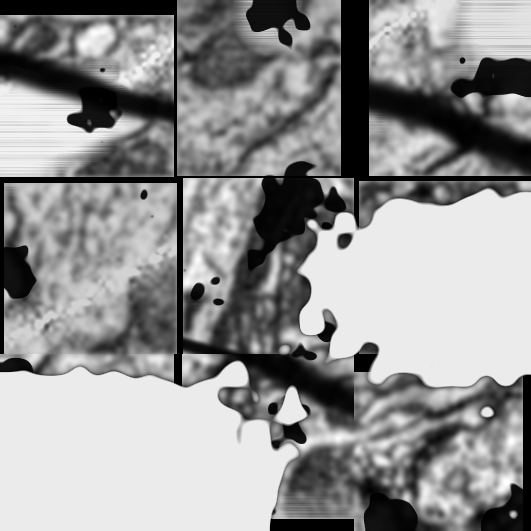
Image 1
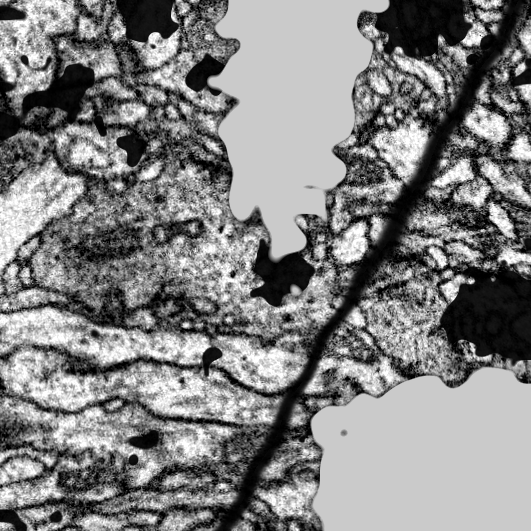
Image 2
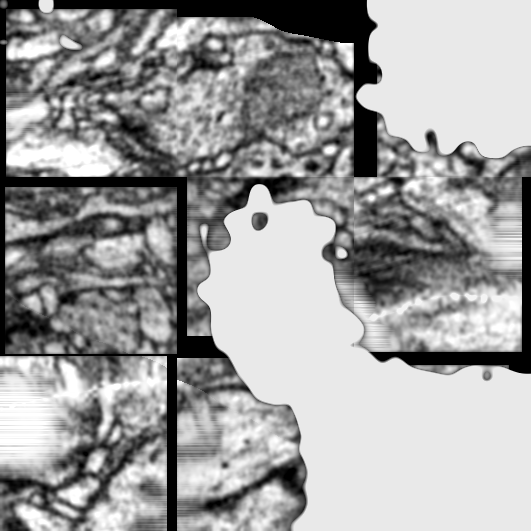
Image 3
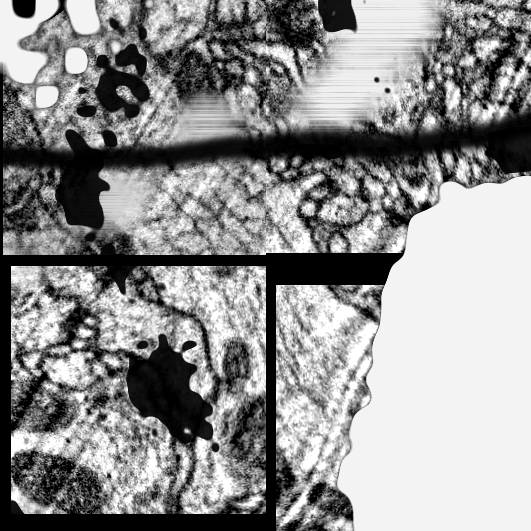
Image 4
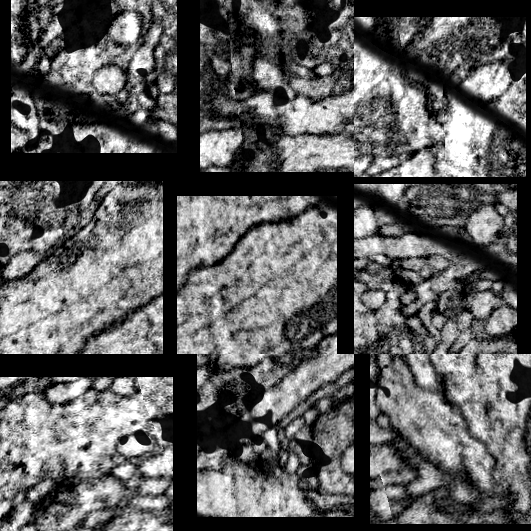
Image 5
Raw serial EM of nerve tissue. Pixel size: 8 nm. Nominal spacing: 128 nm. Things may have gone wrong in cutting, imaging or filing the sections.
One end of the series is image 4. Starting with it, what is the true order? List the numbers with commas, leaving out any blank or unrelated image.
4, 1, 5, 3, 2

